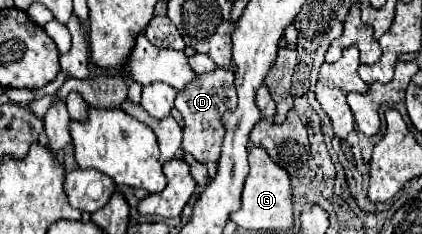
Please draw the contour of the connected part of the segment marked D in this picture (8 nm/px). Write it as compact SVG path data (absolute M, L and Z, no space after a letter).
M218 67L210 75L200 75L184 91L178 92L176 97L176 109L184 117L184 141L182 141L182 151L190 153L198 163L210 163L218 161L220 155L220 145L224 139L224 129L222 129L222 113L228 107L236 105L236 89L234 89L234 73L230 69Z

